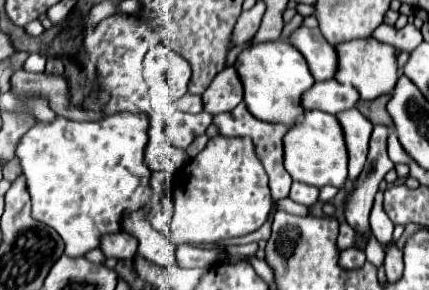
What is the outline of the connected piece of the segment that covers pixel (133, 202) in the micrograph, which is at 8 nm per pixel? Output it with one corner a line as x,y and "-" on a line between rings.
116,113
100,121
70,121
56,117
52,123
34,125
16,149
22,171
28,179
32,197
32,217
52,227
66,245
68,257
84,257
88,251
100,247
100,239
110,233
120,233
120,219
150,203
150,171
144,165
144,147
148,141
148,115
144,113

